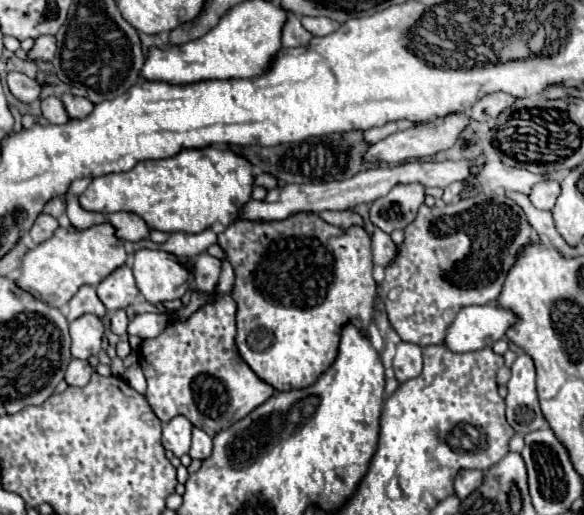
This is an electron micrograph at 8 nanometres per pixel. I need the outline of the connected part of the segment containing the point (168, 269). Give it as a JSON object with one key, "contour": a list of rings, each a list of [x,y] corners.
{"contour":[[[138,250],[134,254],[132,272],[140,292],[152,304],[178,300],[194,284],[194,272],[190,266],[178,262],[170,252],[164,250]]]}

